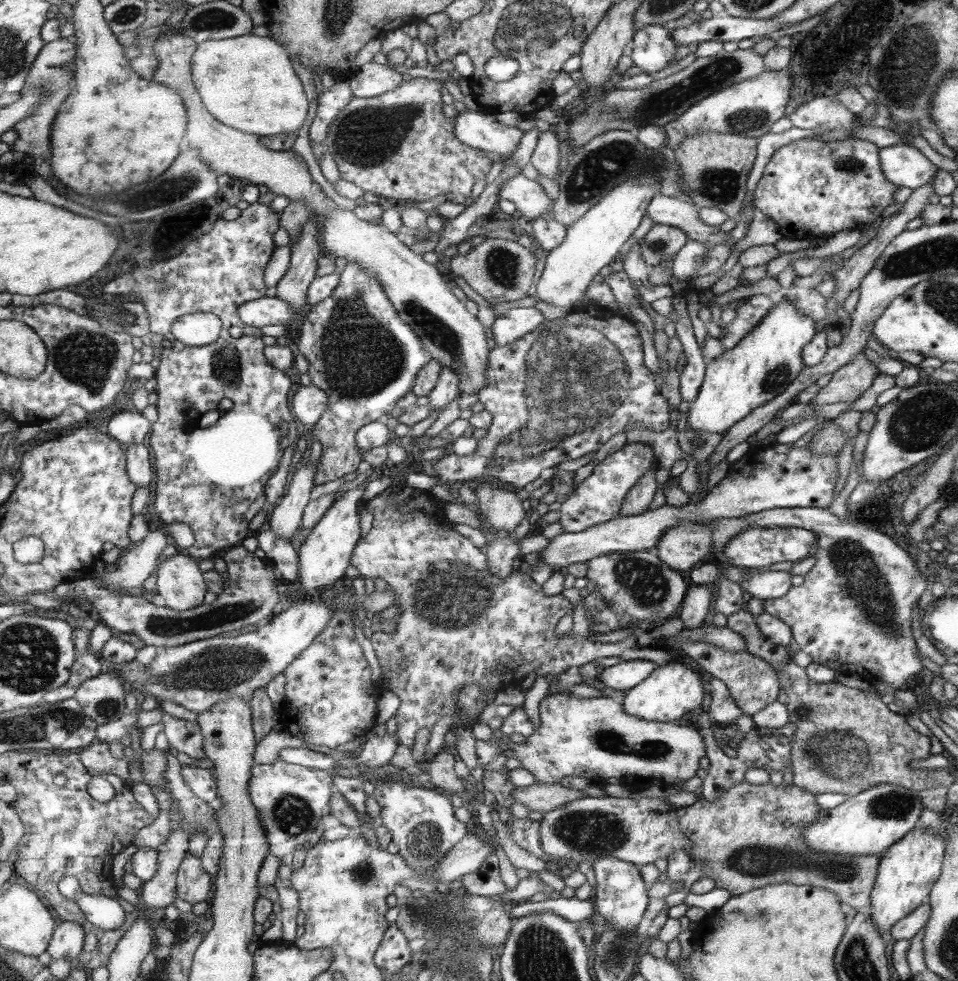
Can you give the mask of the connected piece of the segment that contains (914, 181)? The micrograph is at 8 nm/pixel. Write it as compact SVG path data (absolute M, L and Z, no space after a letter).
M898 143L880 150L881 168L892 184L912 190L930 182L939 170L914 145Z

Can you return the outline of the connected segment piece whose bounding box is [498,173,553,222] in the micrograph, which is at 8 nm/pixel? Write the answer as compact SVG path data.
M522 173L504 182L498 194L500 199L514 202L516 215L530 222L541 219L553 203L538 181L528 179Z

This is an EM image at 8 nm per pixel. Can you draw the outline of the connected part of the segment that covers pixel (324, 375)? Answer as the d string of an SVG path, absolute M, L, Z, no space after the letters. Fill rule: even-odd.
M350 261L339 274L339 283L330 297L312 305L304 313L298 325L298 348L300 354L310 361L308 374L311 384L323 390L328 396L328 410L322 414L320 420L312 430L312 439L322 443L322 455L314 476L315 485L323 485L342 474L356 472L360 464L360 450L356 444L356 435L366 424L385 419L394 414L398 402L412 390L412 385L418 376L418 371L426 366L433 358L433 354L425 348L421 336L402 320L393 301L386 295L376 275L370 275L362 265Z

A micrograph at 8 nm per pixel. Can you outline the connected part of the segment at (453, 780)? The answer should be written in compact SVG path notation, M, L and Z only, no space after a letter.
M441 750L433 760L428 763L428 774L431 780L429 784L438 790L444 790L451 794L462 794L466 786L461 778L454 771L456 758Z

